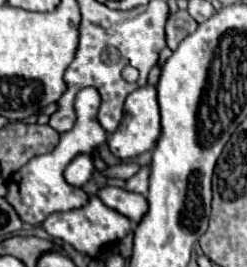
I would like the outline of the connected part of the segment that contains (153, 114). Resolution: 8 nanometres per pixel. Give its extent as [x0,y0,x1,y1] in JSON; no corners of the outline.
[108,86,160,160]

